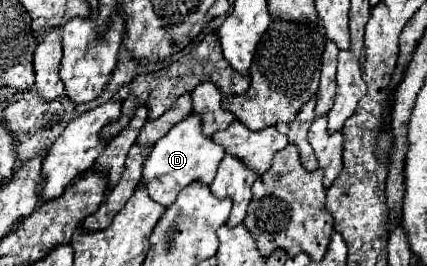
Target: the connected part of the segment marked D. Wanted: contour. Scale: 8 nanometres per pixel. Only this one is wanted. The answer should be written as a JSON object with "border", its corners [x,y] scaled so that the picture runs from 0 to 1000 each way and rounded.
{"border":[[[445,425],[436,447],[412,462],[379,523],[365,530],[356,575],[337,605],[337,658],[333,680],[347,703],[351,741],[379,771],[403,771],[417,718],[445,695],[450,680],[492,688],[501,673],[501,650],[511,635],[511,613],[525,590],[525,553],[506,545],[496,515],[482,515],[473,500],[473,455],[459,425]]]}

